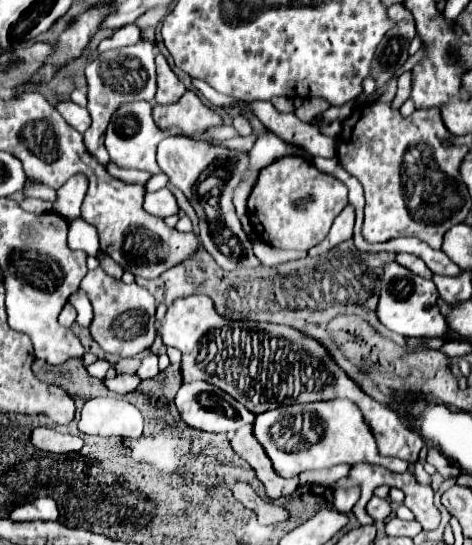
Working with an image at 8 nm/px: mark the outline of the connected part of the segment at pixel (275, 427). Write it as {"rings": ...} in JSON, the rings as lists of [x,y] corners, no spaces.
{"rings":[[[327,400],[327,402],[281,406],[271,412],[259,414],[255,418],[253,432],[257,440],[263,444],[265,452],[269,454],[275,472],[283,478],[293,478],[307,468],[331,468],[335,464],[357,464],[357,462],[383,466],[396,473],[407,470],[407,462],[379,454],[371,428],[367,426],[359,406],[355,406],[355,402],[351,400]]]}

